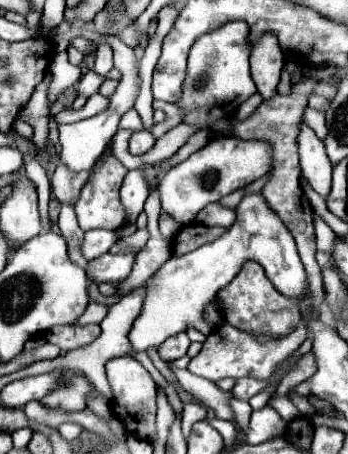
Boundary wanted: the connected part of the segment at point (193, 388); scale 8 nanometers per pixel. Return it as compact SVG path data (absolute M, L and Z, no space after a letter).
M173 371L179 385L189 393L193 395L199 403L203 403L205 407L213 409L215 415L219 419L229 419L229 421L235 421L235 415L233 415L233 409L231 409L231 399L233 399L233 393L229 391L221 391L215 383L211 383L209 379L203 379L203 377L195 377L187 371Z

